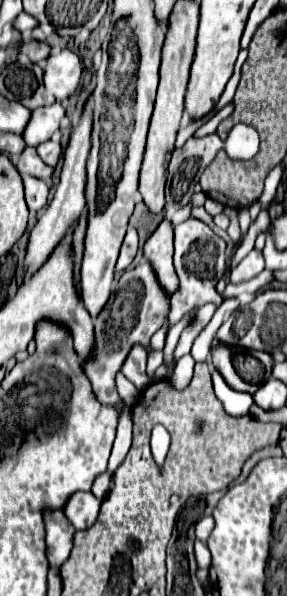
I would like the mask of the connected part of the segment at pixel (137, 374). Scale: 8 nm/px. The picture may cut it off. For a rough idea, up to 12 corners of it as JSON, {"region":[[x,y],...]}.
{"region":[[130,349],[122,373],[140,391],[152,381],[146,377],[146,349]]}

